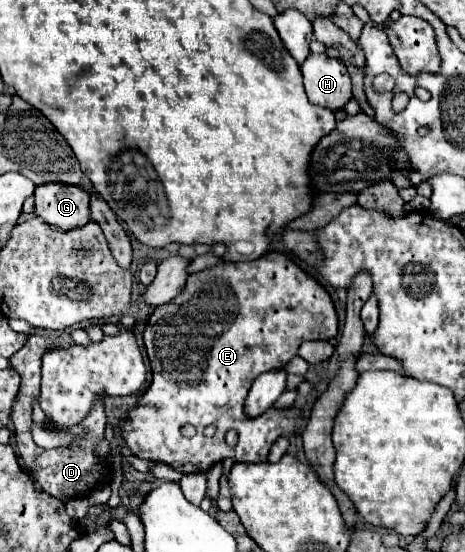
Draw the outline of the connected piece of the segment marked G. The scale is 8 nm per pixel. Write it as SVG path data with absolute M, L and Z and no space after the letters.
M43 184L35 190L35 216L59 230L75 230L91 222L89 194L79 186Z

